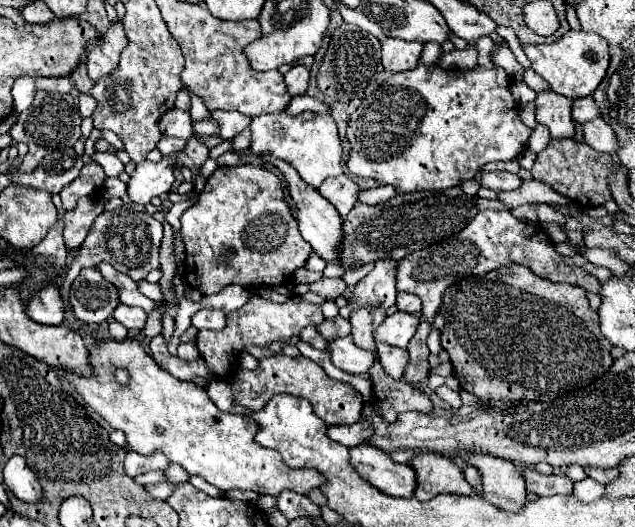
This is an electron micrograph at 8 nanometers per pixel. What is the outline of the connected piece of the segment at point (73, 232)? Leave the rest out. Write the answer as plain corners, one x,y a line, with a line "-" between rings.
90,196
86,200
78,202
78,208
64,212
62,216
62,224
64,224
64,242
70,250
80,248
80,244
84,242
90,224
96,220
96,216
100,216
104,210
104,198
96,198

